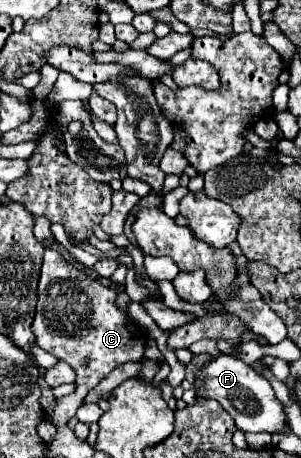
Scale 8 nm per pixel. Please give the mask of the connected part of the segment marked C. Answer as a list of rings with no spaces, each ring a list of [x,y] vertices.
[[[45,250],[39,278],[39,302],[33,320],[33,332],[37,344],[51,352],[55,358],[67,362],[75,370],[75,392],[59,398],[53,410],[53,422],[65,426],[83,398],[93,390],[111,370],[125,362],[139,362],[145,352],[145,334],[133,324],[133,320],[115,306],[115,290],[87,278],[67,264],[61,254]]]

